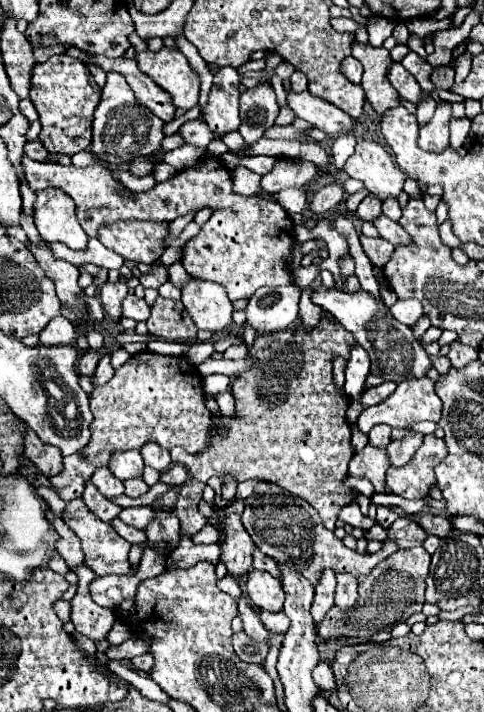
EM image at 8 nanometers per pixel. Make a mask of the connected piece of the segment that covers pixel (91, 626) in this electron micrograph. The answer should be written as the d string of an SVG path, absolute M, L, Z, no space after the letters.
M80 565L78 569L74 569L74 573L78 575L80 581L78 581L76 595L70 601L72 603L72 623L78 633L90 637L92 641L100 641L112 629L116 621L116 613L114 609L100 607L92 601L90 591L88 591L90 581L96 577L92 569L88 569L86 565Z

